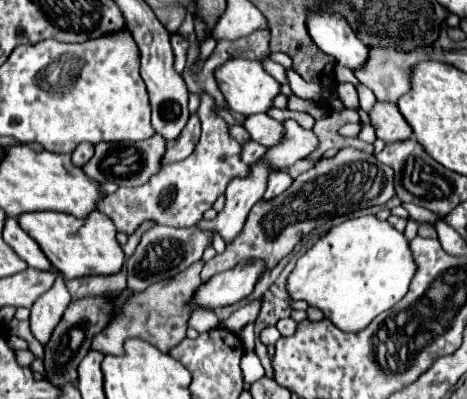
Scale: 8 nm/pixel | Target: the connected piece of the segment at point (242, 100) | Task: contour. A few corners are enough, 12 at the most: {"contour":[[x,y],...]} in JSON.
{"contour":[[230,58],[214,78],[234,112],[266,112],[280,84],[258,60]]}

